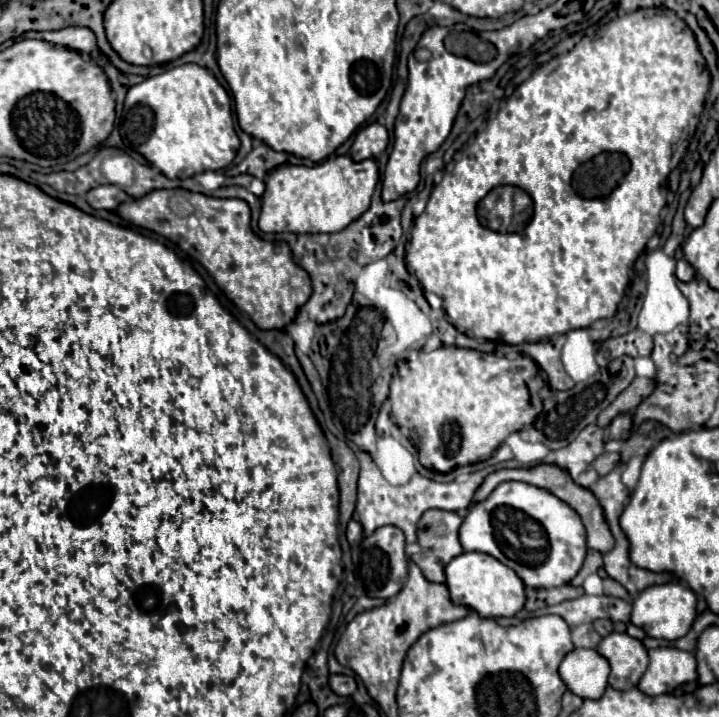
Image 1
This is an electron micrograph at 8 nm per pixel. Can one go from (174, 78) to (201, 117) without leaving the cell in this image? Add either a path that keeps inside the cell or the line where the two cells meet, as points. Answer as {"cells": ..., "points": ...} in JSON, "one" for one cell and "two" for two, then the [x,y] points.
{"cells":"one","points":[[187,96]]}

